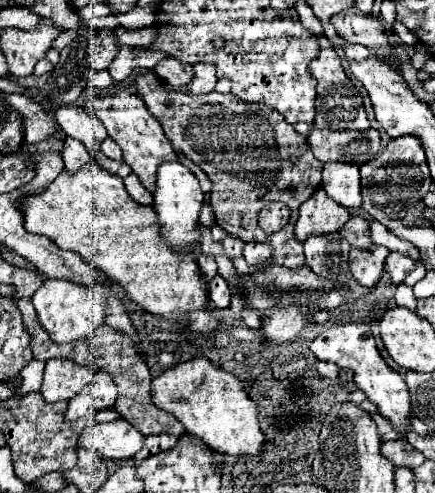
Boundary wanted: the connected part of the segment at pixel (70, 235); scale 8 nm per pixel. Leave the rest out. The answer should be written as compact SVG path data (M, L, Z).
M97 161L85 163L79 171L69 173L63 169L59 177L43 191L35 195L27 195L21 201L21 213L25 215L25 229L31 233L47 235L61 249L69 249L79 253L85 261L99 267L111 281L121 285L129 299L133 299L145 311L165 317L165 319L187 319L189 331L193 333L209 333L217 329L217 321L211 319L211 311L207 309L207 281L203 281L199 267L193 257L183 257L167 247L157 227L157 213L153 207L145 207L135 203L125 191L115 195L115 187L125 187L123 179L115 173L103 169Z

